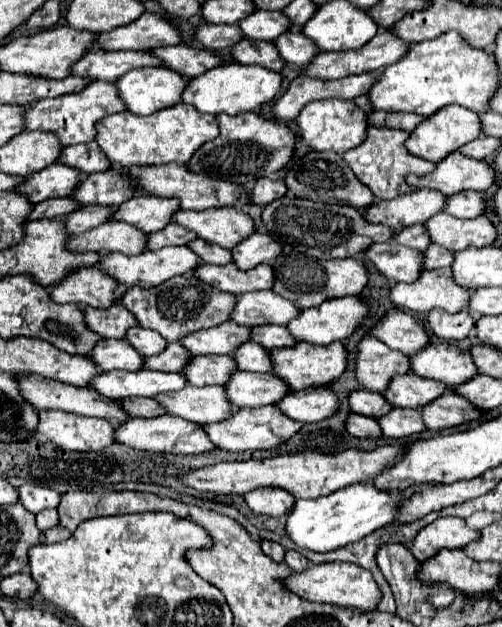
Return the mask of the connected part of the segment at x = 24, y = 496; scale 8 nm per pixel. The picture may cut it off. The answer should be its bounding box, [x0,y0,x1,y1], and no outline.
[18,485,60,513]

